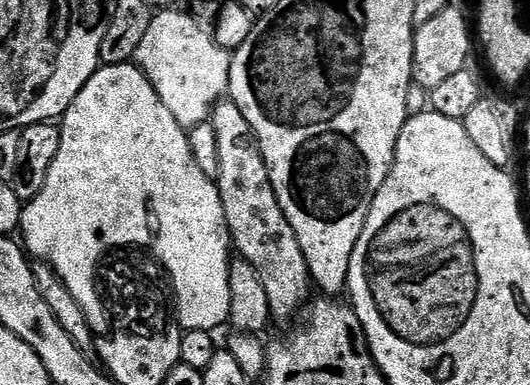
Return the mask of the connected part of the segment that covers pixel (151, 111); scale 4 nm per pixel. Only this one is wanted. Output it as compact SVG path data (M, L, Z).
M133 63L101 65L97 73L91 75L91 79L87 79L83 91L79 91L79 95L75 95L75 99L69 105L69 110L60 118L59 128L61 131L59 155L55 155L55 163L51 163L51 171L47 171L43 191L39 191L39 195L35 195L35 199L22 208L19 233L20 236L25 236L24 248L36 260L46 261L57 272L59 279L63 279L63 283L67 283L67 291L71 291L71 295L75 295L79 307L83 307L83 315L87 315L87 323L96 326L99 321L98 301L94 294L97 273L94 261L97 261L97 253L101 253L101 249L105 249L105 245L113 245L117 241L142 241L145 245L153 245L153 249L157 249L157 253L161 253L161 257L165 257L165 265L169 265L169 269L173 269L173 277L177 277L173 289L181 289L185 330L208 329L217 331L221 324L225 325L229 320L229 312L231 311L231 292L228 287L231 242L227 219L223 215L223 199L217 190L216 180L203 175L199 163L195 163L195 155L191 155L186 126L180 125L175 119L175 115L171 115L171 111L167 111L167 107L163 107L163 99L159 99L155 87L151 87L145 72L138 69Z

